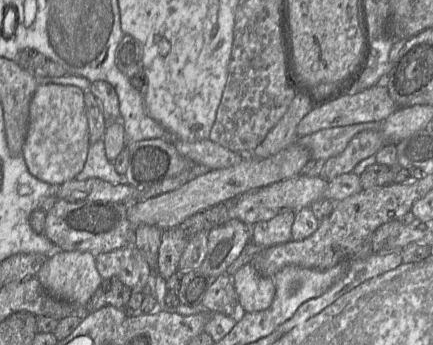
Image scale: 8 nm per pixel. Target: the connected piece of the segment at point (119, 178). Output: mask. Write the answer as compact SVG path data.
M103 139L90 144L85 165L76 176L77 180L89 178L99 178L111 184L126 183L124 175L118 174L113 162L108 160Z

